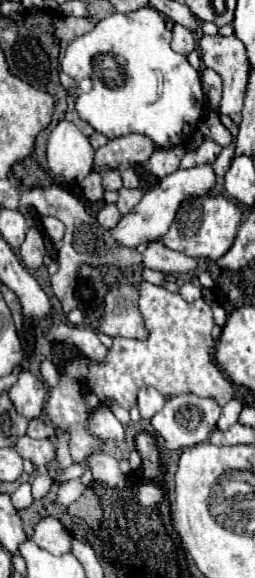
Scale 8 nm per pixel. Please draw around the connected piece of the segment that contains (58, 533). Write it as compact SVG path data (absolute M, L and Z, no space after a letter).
M46 517L42 519L36 529L34 529L34 537L32 541L44 549L50 551L54 555L62 555L62 553L70 553L70 545L72 545L72 537L70 533L62 527L62 523L54 517Z

